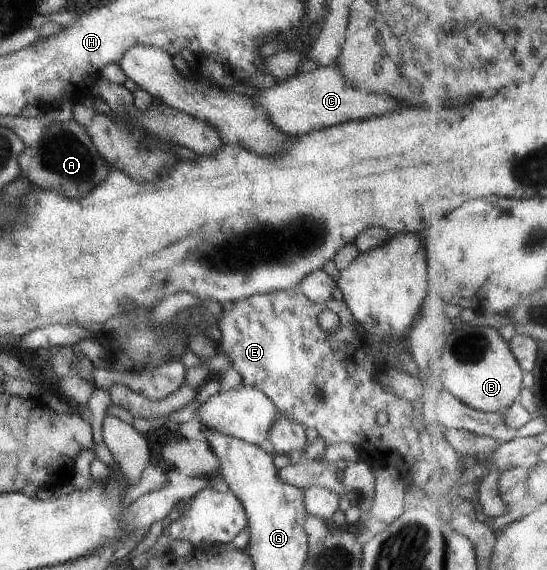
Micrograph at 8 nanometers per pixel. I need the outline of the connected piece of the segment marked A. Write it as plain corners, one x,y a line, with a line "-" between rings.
74,119
46,128
36,146
25,147
19,156
18,164
22,177
31,185
54,188
56,192
62,192
64,196
70,196
70,198
88,194
92,186
100,184
108,176
106,162
98,156
86,130
80,124
76,124

